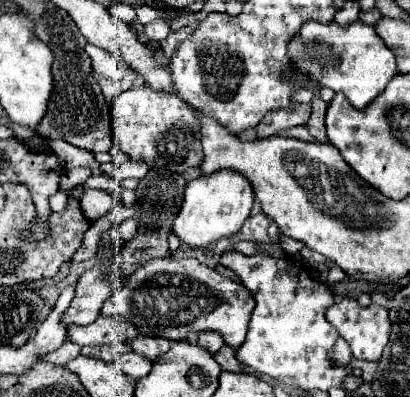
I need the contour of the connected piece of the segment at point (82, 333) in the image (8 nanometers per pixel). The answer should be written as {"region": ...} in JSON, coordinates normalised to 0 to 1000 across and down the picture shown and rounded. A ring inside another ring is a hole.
{"region":[[[241,796],[217,821],[168,821],[163,826],[163,851],[193,872],[256,872],[271,861],[310,861],[334,846],[339,841],[334,841],[334,826],[324,826],[324,816],[300,811],[300,806],[256,801],[256,796]]]}

